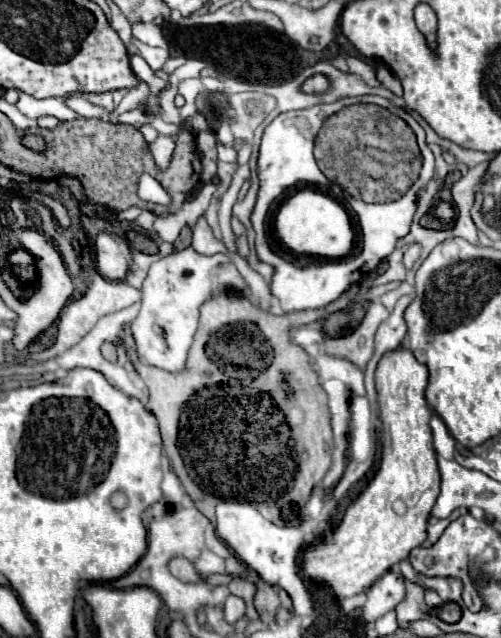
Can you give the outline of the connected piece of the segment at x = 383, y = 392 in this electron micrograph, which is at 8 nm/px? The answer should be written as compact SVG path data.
M394 350L392 354L384 354L384 358L378 364L376 390L378 390L380 418L384 426L384 440L382 440L384 450L380 468L372 478L372 482L366 486L366 490L360 494L360 498L348 506L344 520L338 524L338 528L322 544L306 550L302 564L304 574L314 582L328 584L338 600L354 596L362 588L370 586L388 568L408 558L408 552L420 546L426 538L428 516L440 492L440 474L436 464L436 452L432 446L432 430L428 426L430 408L424 398L426 382L428 382L428 370L412 356L412 352Z

